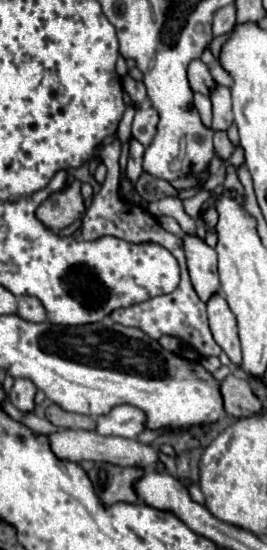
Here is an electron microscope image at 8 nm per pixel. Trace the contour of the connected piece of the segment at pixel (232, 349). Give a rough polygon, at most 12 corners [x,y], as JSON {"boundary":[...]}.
{"boundary":[[220,292],[206,302],[214,340],[240,366],[238,326]]}

